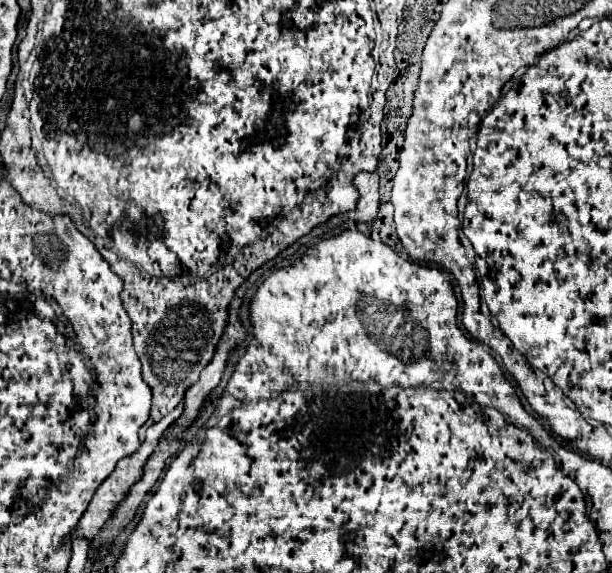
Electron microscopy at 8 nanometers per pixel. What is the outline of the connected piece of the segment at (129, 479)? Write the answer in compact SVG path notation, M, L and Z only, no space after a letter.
M179 404L179 406L177 406L173 412L169 412L161 422L155 422L153 426L149 426L149 430L147 430L147 438L145 438L145 442L139 446L139 450L137 450L135 454L131 454L131 456L127 456L127 458L123 458L123 460L117 462L117 468L113 470L113 474L111 474L111 476L99 486L99 490L95 492L95 496L93 496L89 508L85 510L85 514L83 514L81 522L79 522L79 528L75 530L73 538L77 538L77 536L81 536L81 538L95 538L95 536L97 536L97 532L101 530L101 526L105 524L105 520L113 514L113 510L117 508L117 504L125 498L125 494L129 492L129 488L141 478L141 474L143 474L143 464L147 462L147 458L149 458L151 452L155 450L155 446L157 446L157 442L159 442L163 430L165 430L171 422L175 422L175 420L181 416L181 410L183 410L183 406Z

